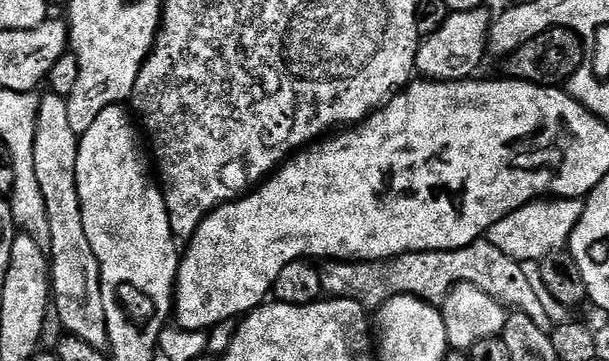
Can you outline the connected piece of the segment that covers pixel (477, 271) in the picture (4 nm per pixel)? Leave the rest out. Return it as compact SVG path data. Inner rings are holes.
M481 239L470 243L461 249L451 249L450 251L430 251L429 253L404 253L400 257L393 257L387 261L329 261L325 260L319 266L320 271L320 287L325 294L331 295L333 298L349 297L352 301L357 301L359 305L364 306L369 311L379 310L381 305L388 302L391 297L406 297L417 292L420 281L428 281L428 286L422 292L423 300L432 303L443 302L444 294L451 289L453 285L462 283L470 283L474 287L478 287L478 291L486 291L486 295L490 295L495 301L511 310L526 314L527 318L533 321L537 328L551 334L554 328L554 320L548 313L545 305L542 303L541 294L537 286L532 285L531 279L524 271L525 266L521 262L510 259L509 256L494 247L494 243L490 243L486 239Z

